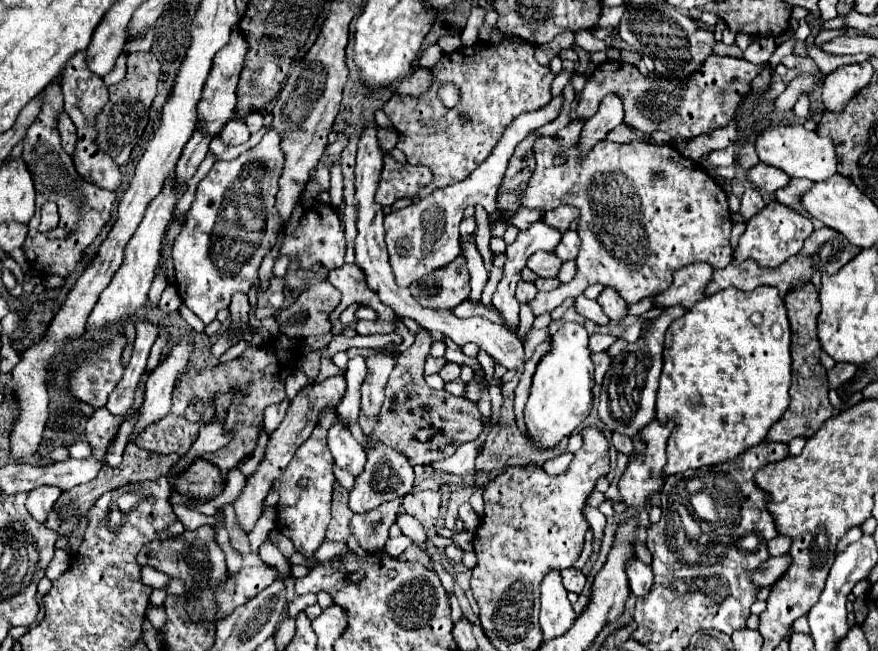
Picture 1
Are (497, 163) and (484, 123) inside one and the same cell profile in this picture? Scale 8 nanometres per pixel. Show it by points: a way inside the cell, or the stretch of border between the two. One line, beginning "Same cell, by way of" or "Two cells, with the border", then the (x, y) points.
Two cells, with the border (472, 173), (489, 157), (490, 150), (493, 150), (494, 144), (497, 144), (498, 138), (501, 138), (502, 130), (505, 130), (505, 127), (513, 121)

